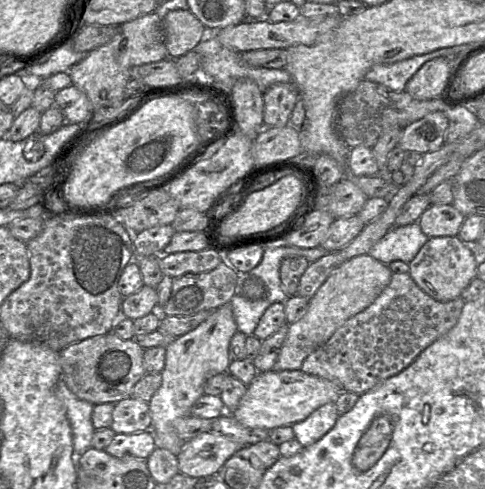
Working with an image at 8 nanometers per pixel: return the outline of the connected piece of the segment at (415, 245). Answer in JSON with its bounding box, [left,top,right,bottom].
[368,222,429,264]

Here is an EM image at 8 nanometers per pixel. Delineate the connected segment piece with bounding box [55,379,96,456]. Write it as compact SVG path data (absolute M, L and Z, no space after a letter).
M62 379L58 380L55 393L66 409L72 429L74 455L80 456L92 448L92 437L96 429L92 424L91 416L95 405L79 399Z

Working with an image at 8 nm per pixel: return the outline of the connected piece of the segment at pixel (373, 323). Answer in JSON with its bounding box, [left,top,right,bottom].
[300,273,465,395]

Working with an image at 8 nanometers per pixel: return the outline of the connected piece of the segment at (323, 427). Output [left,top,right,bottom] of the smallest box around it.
[292,403,338,447]

